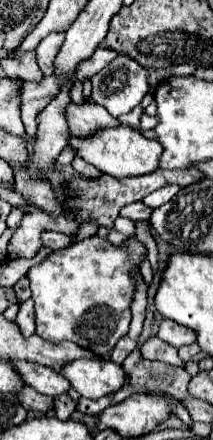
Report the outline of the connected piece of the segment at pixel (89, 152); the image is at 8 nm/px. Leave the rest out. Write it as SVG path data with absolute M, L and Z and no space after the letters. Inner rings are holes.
M118 126L118 128L106 128L96 132L90 138L70 138L68 142L72 148L78 150L78 154L94 164L100 172L104 174L112 174L114 170L114 178L126 178L126 176L142 176L142 174L150 174L154 170L158 170L160 166L160 154L162 154L162 146L158 140L148 140L144 138L138 130L130 128L130 126Z

